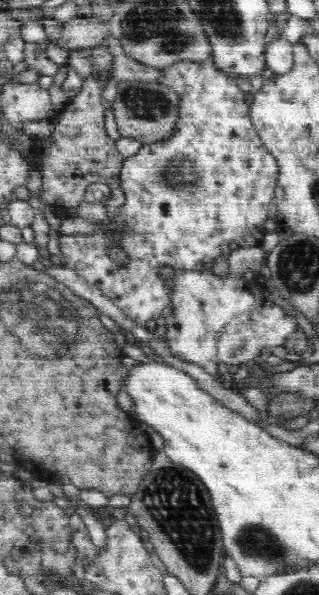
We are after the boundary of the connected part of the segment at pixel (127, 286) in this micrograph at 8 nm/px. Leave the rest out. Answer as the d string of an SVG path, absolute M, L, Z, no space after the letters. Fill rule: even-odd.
M183 61L182 63L177 63L174 65L171 65L170 67L165 67L160 69L161 74L160 77L158 78L157 82L159 84L163 85L165 88L171 89L171 91L179 94L179 114L181 114L180 119L178 120L177 128L174 130L173 136L169 139L163 139L151 144L146 144L143 145L139 152L136 155L130 156L129 158L126 158L124 160L119 178L120 178L120 187L123 188L124 195L127 196L127 202L123 205L123 212L121 215L118 217L114 218L114 221L112 224L107 222L105 219L104 215L100 220L97 220L97 222L94 222L93 220L92 223L94 224L103 224L108 226L108 230L111 232L114 232L119 236L118 238L111 238L109 237L109 234L106 234L106 229L107 226L103 229L103 231L98 231L95 232L95 234L87 235L87 234L75 234L75 235L59 235L59 249L61 249L61 256L65 259L64 264L66 265L67 268L70 268L73 272L76 272L79 276L82 276L89 284L92 284L93 286L96 286L102 293L105 298L108 298L117 308L120 308L122 310L123 316L125 318L128 318L129 320L134 320L136 324L145 324L145 322L149 322L149 320L157 320L161 316L161 311L163 308L167 308L167 306L170 306L170 301L168 299L168 296L170 296L170 289L164 288L164 282L160 278L160 272L163 267L171 267L171 269L177 269L179 271L191 271L191 270L198 270L199 272L203 272L203 270L211 270L211 266L213 266L213 260L219 256L221 258L221 252L223 252L223 242L225 244L229 244L229 242L239 242L240 246L245 246L245 242L247 240L257 240L262 241L263 237L265 236L267 230L266 230L266 220L270 218L272 215L272 208L273 208L273 200L274 200L274 190L277 188L276 184L278 181L278 166L277 166L277 161L275 160L275 157L267 151L267 148L264 147L263 141L261 140L261 137L258 135L257 129L253 126L251 117L250 117L250 107L247 105L245 102L245 93L239 89L238 83L234 80L234 77L231 75L228 75L227 73L223 71L219 71L219 67L215 67L215 63L212 61L206 61L206 62L201 62L201 63L196 63L193 61ZM112 245L115 245L115 249L123 249L123 252L126 252L126 257L128 258L126 260L126 263L119 263L117 261L113 261L111 257L109 257L109 254L111 254L111 251L108 251L108 249L112 248Z

